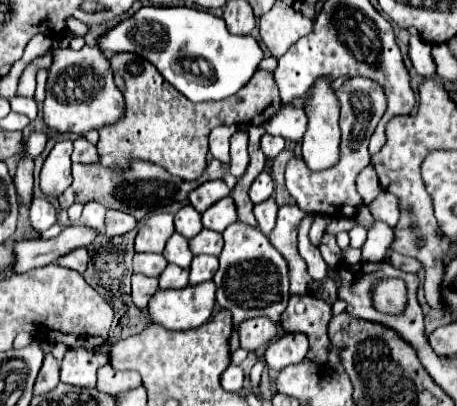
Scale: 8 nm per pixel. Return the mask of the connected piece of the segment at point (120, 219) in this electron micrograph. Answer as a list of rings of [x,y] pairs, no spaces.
[[[108,210],[106,212],[106,236],[122,236],[128,234],[136,226],[136,218],[130,214],[124,214],[120,210]]]

